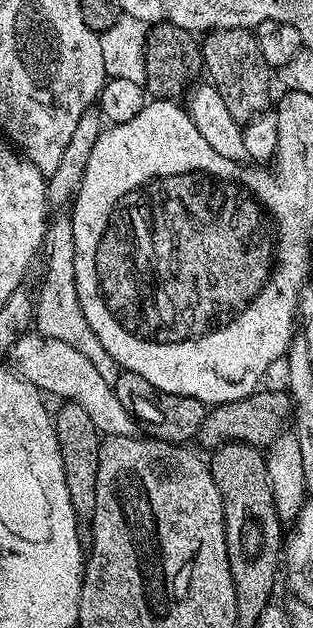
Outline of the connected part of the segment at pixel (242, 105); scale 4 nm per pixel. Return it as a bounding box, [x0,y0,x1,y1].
[201,30,273,125]

